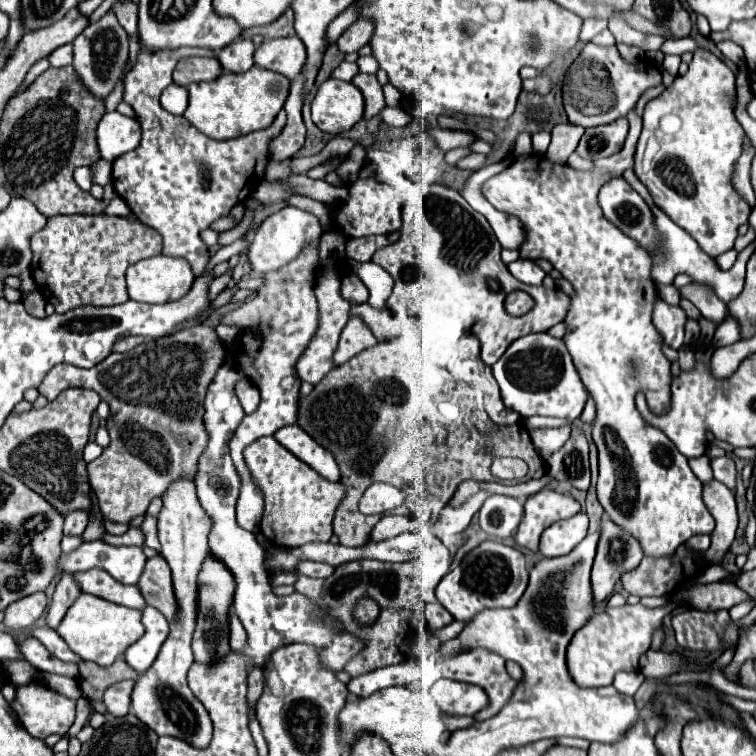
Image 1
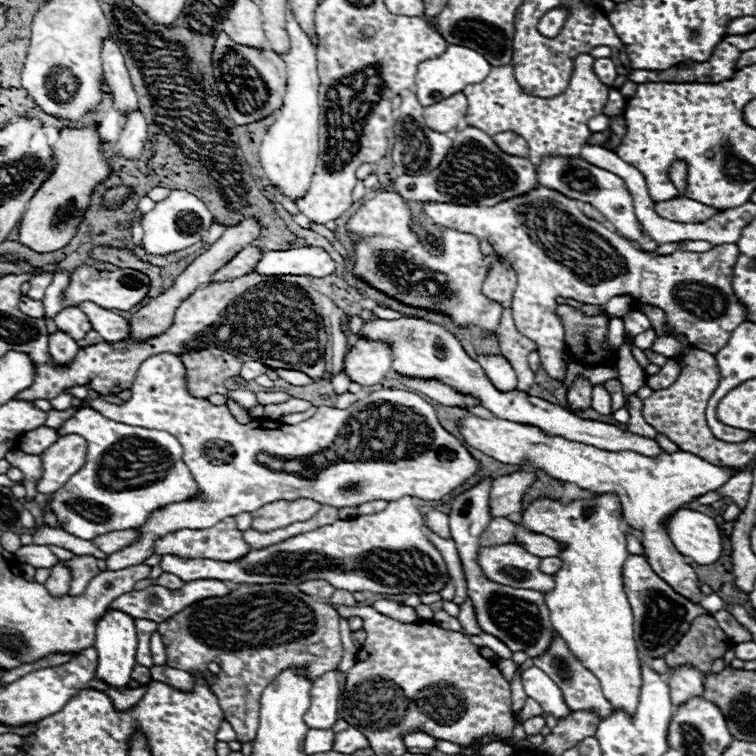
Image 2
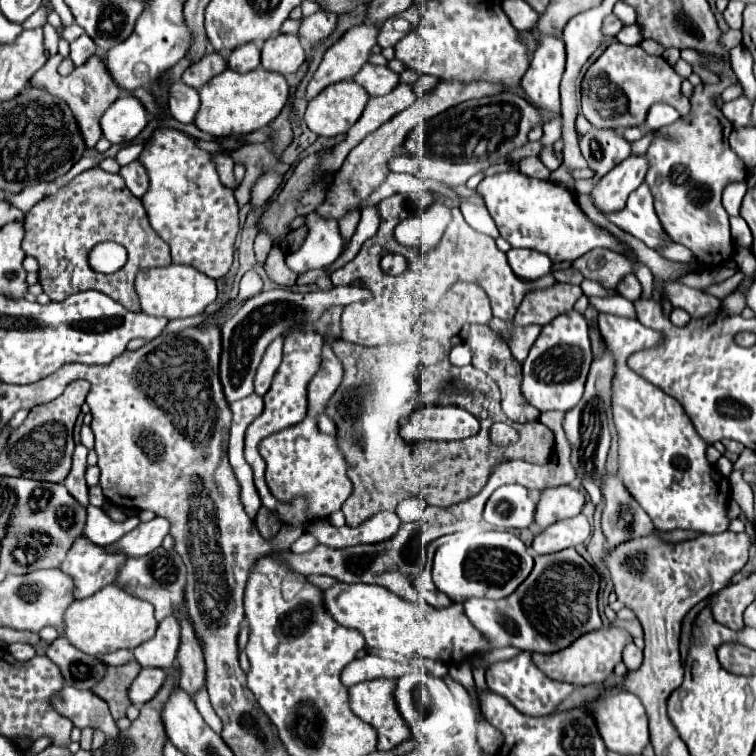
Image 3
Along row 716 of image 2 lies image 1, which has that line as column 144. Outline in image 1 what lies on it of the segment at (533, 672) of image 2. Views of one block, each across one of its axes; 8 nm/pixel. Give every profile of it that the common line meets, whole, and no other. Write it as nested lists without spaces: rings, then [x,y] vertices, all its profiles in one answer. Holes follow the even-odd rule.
[[[102,540],[86,542],[72,552],[62,552],[58,558],[58,572],[70,574],[86,568],[104,568],[120,584],[136,584],[146,556],[138,546],[110,546]]]

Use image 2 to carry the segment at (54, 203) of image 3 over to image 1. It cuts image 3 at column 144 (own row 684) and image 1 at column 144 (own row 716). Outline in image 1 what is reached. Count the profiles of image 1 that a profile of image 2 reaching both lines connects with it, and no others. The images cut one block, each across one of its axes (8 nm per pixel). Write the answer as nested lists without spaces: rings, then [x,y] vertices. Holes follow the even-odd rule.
[[[54,216],[46,226],[32,236],[32,264],[30,274],[38,286],[38,292],[54,304],[56,314],[64,314],[78,306],[116,306],[128,300],[126,294],[126,270],[130,264],[152,258],[160,254],[162,238],[150,226],[142,222],[132,222],[128,218],[108,218],[108,216]]]

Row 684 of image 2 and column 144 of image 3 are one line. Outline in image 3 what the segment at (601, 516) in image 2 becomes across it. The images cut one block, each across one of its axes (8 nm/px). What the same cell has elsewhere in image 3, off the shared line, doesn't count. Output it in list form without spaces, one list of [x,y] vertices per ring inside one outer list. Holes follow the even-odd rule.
[[[114,584],[104,586],[94,596],[72,602],[64,614],[64,636],[72,646],[92,656],[102,656],[120,648],[132,650],[138,644],[152,638],[156,626],[158,622],[154,618],[152,604],[146,604],[144,600],[138,600],[128,592],[122,592],[122,588]]]

